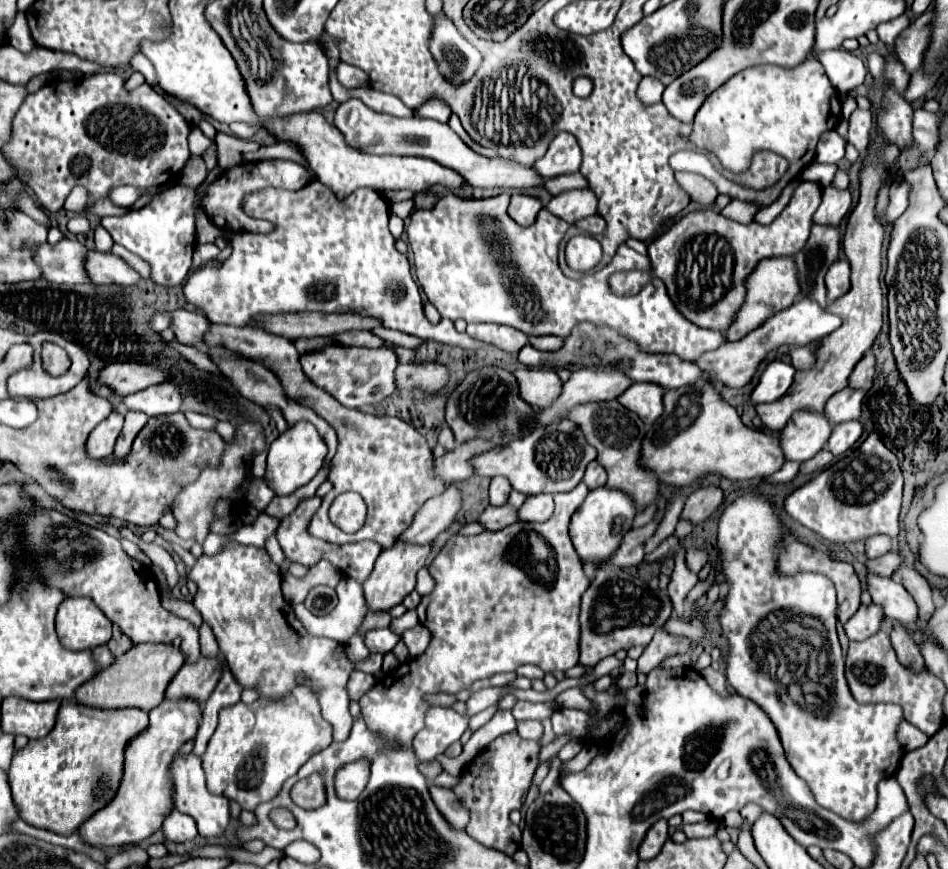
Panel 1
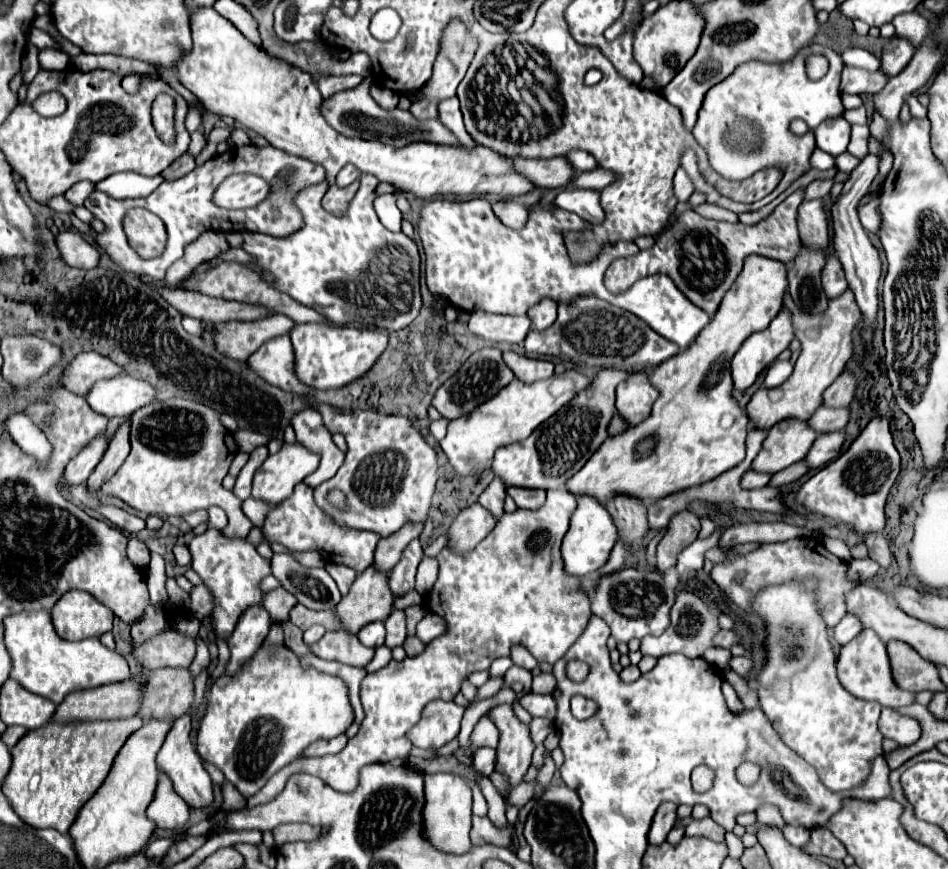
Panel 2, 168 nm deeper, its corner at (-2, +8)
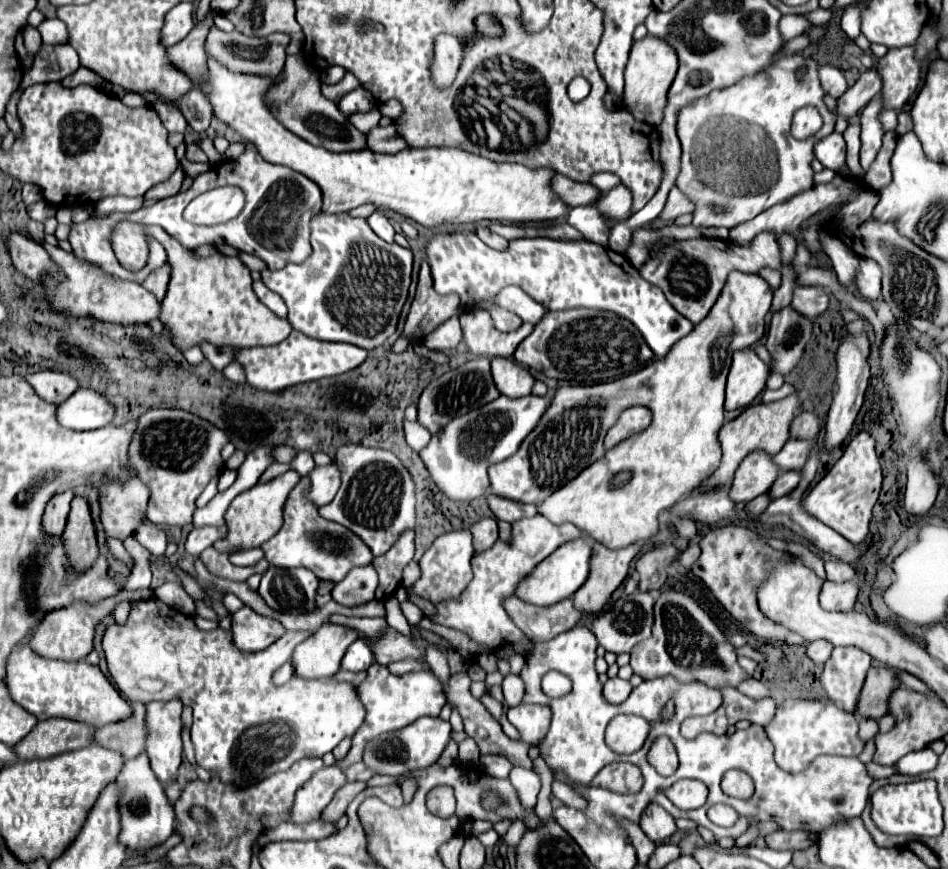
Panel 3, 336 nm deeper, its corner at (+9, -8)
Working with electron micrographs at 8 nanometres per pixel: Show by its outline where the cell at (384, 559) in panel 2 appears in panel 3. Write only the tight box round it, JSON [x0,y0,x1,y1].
[332,566,378,606]

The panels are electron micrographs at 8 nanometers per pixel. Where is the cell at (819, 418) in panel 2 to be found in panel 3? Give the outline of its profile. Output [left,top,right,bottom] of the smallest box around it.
[772,440,812,472]

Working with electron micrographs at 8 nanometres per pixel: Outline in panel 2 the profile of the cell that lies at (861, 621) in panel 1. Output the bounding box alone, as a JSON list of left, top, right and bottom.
[833,614,863,646]

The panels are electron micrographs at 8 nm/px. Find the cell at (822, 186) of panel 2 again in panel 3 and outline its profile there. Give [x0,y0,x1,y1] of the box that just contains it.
[778,234,796,266]

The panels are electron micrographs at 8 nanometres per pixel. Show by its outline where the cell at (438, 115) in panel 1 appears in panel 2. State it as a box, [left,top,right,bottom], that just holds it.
[411,22,477,118]

